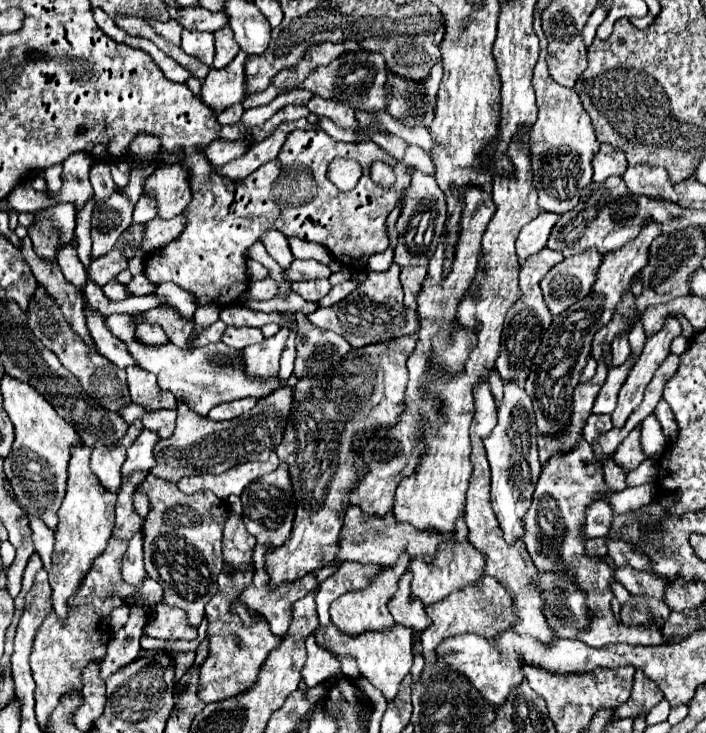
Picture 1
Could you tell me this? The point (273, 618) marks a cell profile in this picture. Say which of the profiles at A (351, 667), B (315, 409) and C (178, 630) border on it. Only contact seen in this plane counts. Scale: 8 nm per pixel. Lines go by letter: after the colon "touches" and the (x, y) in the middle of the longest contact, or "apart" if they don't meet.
A: apart
B: touches (285, 580)
C: apart

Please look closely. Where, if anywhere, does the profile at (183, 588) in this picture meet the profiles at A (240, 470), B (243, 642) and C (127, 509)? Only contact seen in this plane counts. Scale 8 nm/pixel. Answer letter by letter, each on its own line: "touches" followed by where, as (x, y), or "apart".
A: touches (200, 491)
B: touches (215, 592)
C: touches (143, 481)

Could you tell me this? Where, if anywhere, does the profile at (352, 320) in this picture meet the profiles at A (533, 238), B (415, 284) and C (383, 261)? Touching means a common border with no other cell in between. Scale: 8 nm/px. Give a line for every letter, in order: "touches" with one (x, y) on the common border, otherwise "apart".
A: apart
B: touches (403, 292)
C: touches (379, 271)

